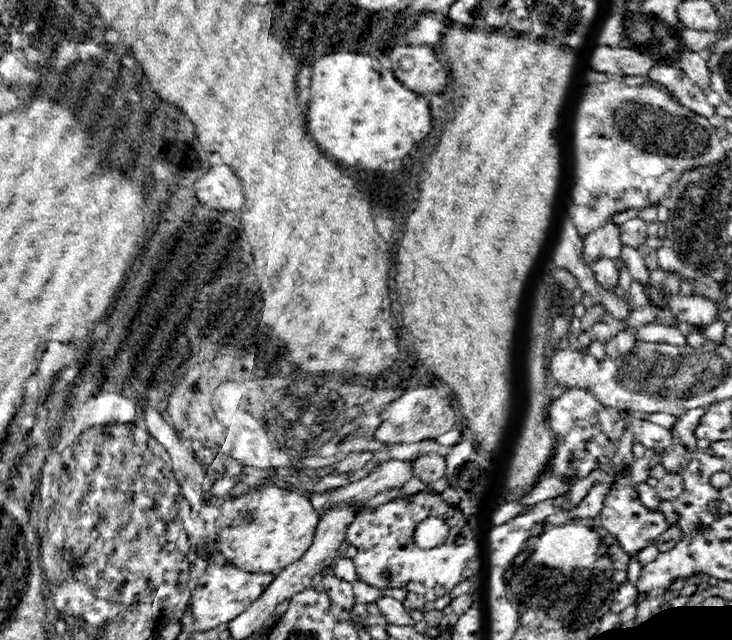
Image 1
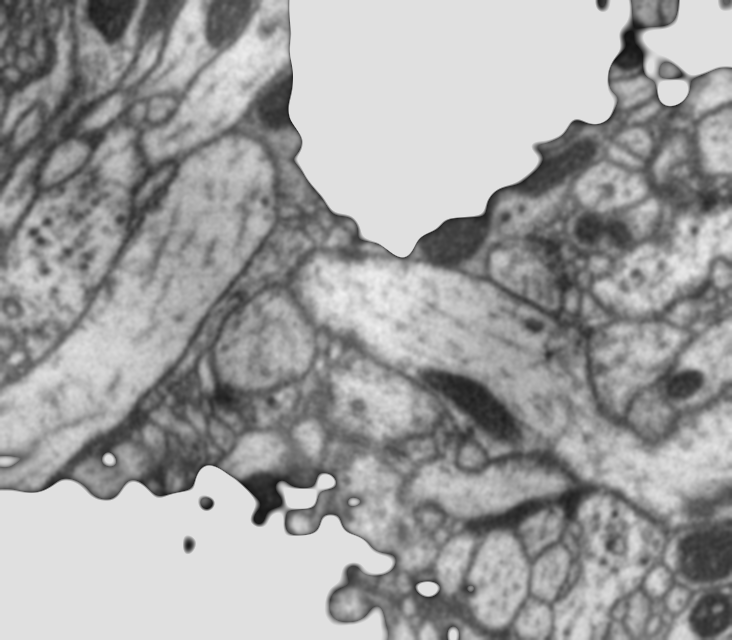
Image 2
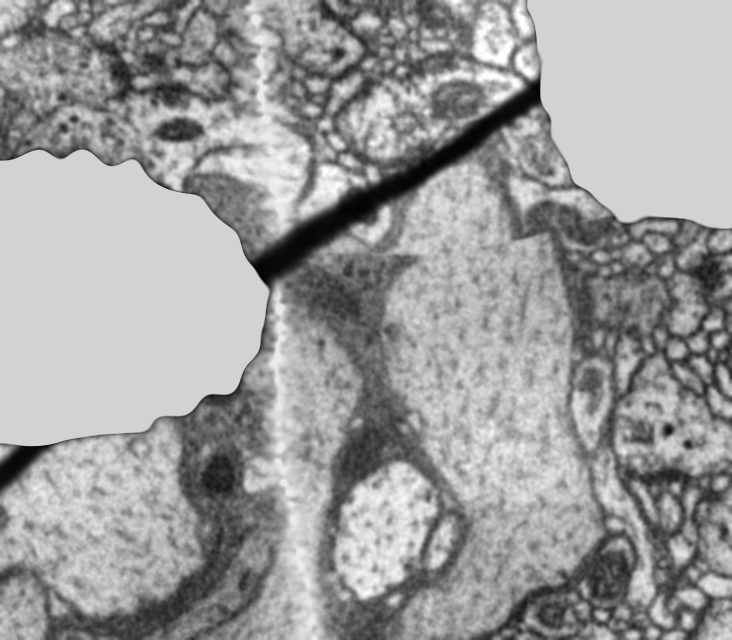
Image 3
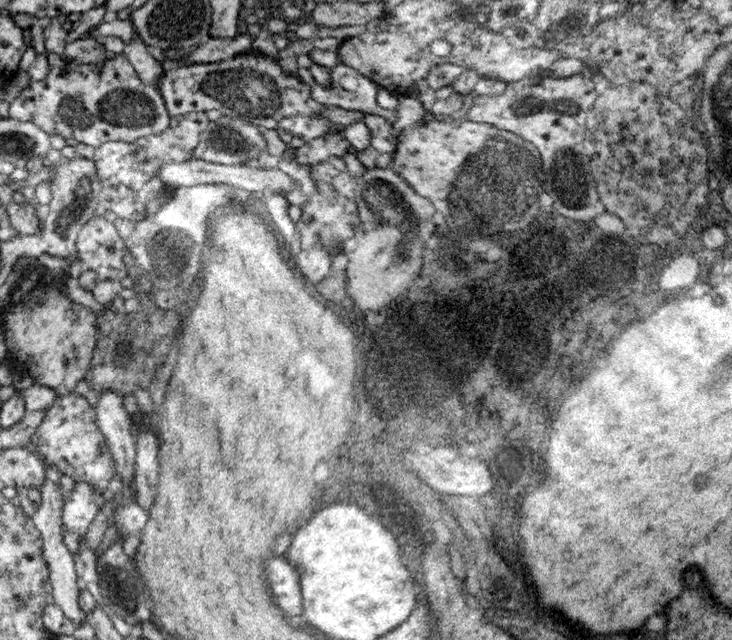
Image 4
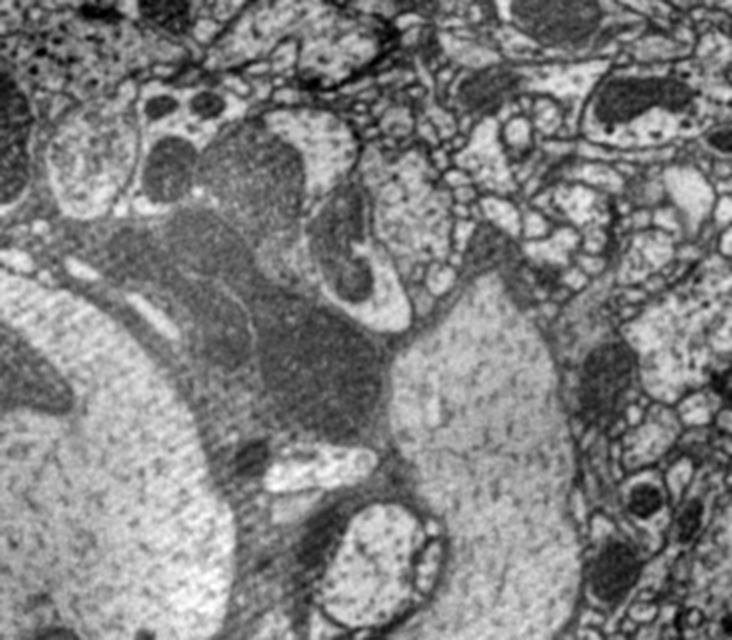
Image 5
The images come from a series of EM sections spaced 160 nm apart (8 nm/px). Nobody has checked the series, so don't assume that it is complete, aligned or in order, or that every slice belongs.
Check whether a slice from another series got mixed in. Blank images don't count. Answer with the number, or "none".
2

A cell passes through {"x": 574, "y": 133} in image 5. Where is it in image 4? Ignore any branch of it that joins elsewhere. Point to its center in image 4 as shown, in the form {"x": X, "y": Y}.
{"x": 254, "y": 87}

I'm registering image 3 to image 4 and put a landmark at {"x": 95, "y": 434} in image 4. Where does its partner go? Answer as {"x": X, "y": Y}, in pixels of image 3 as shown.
{"x": 640, "y": 405}

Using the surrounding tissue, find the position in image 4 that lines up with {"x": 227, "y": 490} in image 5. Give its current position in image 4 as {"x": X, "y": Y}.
{"x": 511, "y": 482}

